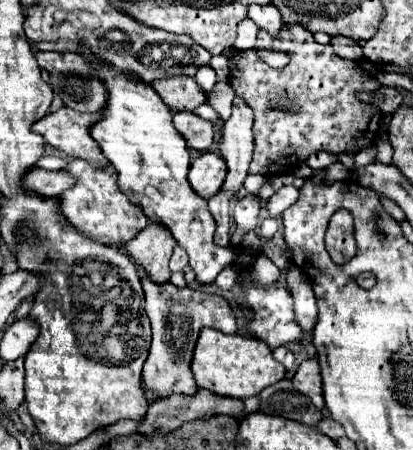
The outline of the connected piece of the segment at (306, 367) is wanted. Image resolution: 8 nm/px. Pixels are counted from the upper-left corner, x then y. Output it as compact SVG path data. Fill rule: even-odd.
M305 360L301 362L297 374L293 376L293 386L311 398L311 402L319 408L325 410L325 400L323 400L323 390L321 390L321 368L317 360Z

